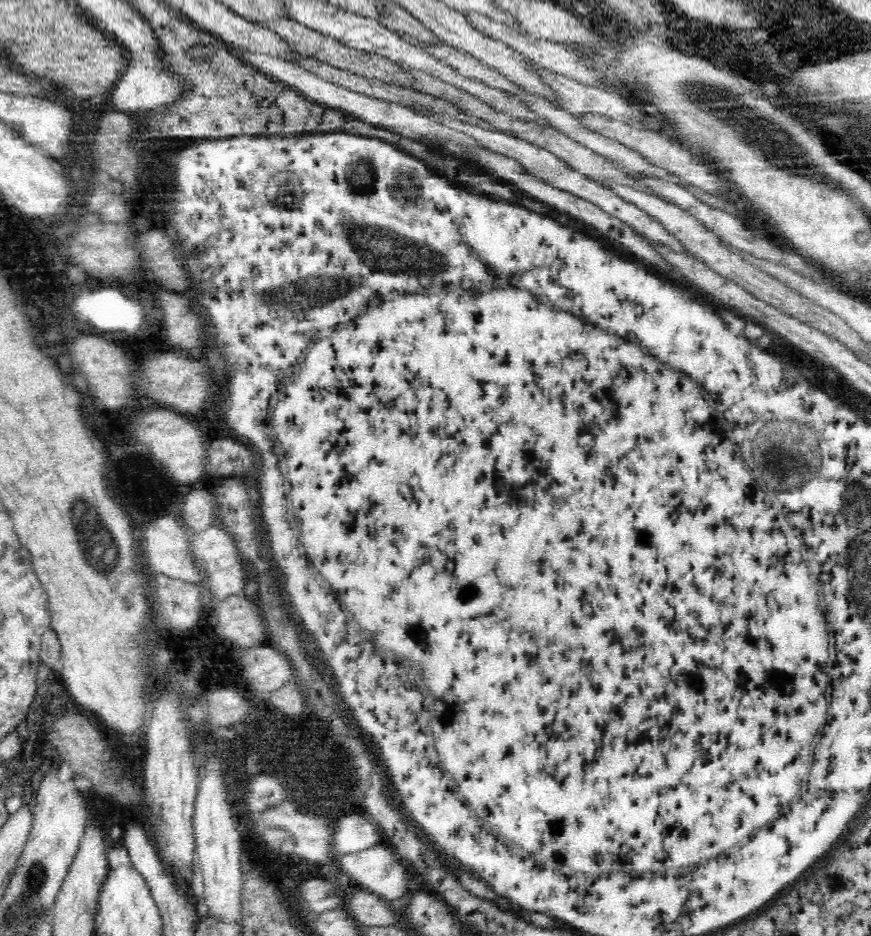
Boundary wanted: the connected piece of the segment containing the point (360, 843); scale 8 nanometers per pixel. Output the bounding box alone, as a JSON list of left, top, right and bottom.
[330,814,380,856]

